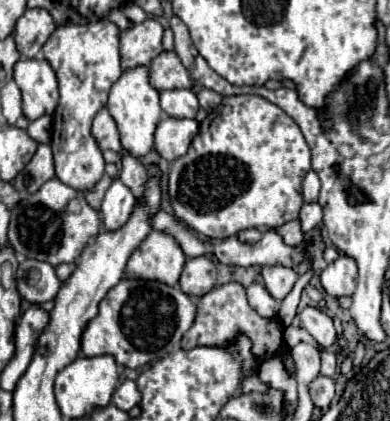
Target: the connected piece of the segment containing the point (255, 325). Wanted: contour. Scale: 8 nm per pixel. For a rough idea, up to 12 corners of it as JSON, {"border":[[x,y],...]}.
{"border":[[238,282],[196,302],[196,320],[180,348],[252,340],[256,366],[242,392],[266,394],[262,360],[284,348],[280,318],[262,318]]}

